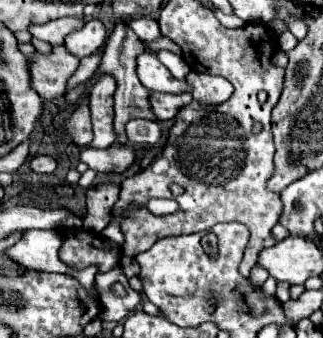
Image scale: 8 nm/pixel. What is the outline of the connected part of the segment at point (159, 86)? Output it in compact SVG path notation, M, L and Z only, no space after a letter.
M150 51L138 55L138 77L148 91L172 95L192 93L192 87L184 79L174 79L172 73Z

